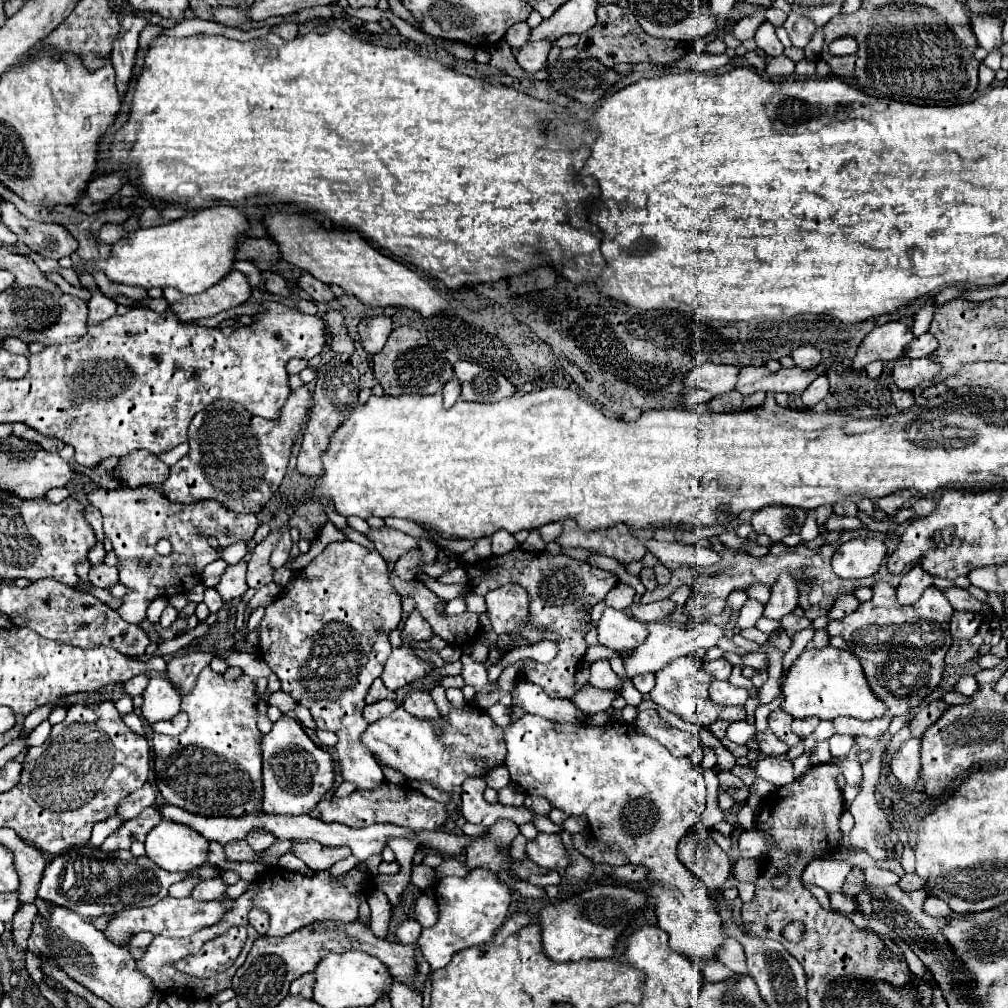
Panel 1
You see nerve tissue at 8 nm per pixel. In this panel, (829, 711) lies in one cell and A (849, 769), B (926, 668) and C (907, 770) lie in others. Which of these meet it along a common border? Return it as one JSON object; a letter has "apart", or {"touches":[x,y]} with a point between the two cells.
{"A":"apart","B":{"touches":[870,689]},"C":"apart"}

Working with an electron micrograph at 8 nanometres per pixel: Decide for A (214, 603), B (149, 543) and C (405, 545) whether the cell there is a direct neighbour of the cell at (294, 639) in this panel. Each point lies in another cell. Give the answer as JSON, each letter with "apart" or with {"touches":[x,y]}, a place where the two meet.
{"A":"apart","B":"apart","C":{"touches":[380,554]}}

